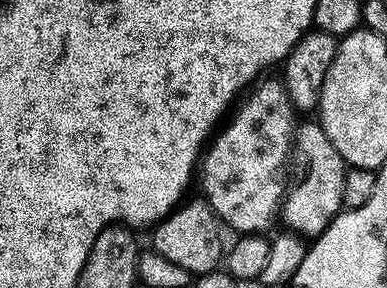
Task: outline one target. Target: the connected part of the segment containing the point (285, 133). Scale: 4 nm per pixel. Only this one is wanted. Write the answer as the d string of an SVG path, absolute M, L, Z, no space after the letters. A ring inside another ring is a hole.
M259 81L249 91L250 99L237 107L238 115L218 139L213 139L214 147L212 142L200 162L205 201L219 223L223 227L231 226L238 236L262 236L270 232L266 230L279 221L288 193L286 166L288 170L292 162L296 107L281 81L266 81Z

